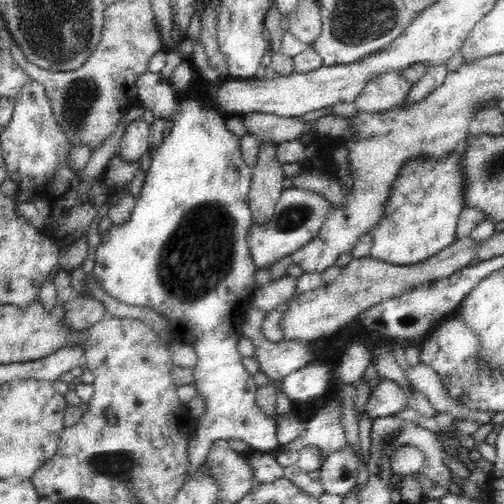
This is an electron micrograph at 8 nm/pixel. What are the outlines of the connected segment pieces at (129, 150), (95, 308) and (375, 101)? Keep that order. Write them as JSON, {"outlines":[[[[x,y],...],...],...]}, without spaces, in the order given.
{"outlines":[[[[143,118],[131,122],[119,144],[119,156],[124,162],[139,162],[149,148],[150,125]]],[[[78,296],[66,303],[62,325],[70,331],[86,331],[105,316],[108,316],[106,308],[98,300],[91,296]]],[[[388,70],[368,80],[354,104],[362,112],[384,112],[401,106],[411,88],[411,84],[404,80],[402,71]]]]}

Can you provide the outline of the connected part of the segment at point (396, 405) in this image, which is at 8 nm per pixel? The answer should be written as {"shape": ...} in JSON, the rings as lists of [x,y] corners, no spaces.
{"shape":[[[381,379],[372,390],[362,415],[367,412],[372,419],[382,418],[404,409],[407,404],[408,394],[405,388],[394,381]]]}

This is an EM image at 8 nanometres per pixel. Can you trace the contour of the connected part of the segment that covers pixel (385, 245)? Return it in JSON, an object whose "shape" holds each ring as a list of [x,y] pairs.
{"shape":[[[466,138],[466,140],[464,140],[464,142],[462,142],[462,143],[460,143],[460,144],[459,144],[459,145],[458,145],[458,146],[457,146],[457,147],[456,147],[456,148],[455,148],[455,149],[454,149],[454,150],[453,150],[453,151],[452,151],[452,152],[451,152],[451,153],[450,153],[450,154],[447,154],[447,155],[446,155],[446,156],[445,156],[445,157],[444,157],[444,158],[441,158],[441,159],[434,159],[434,158],[432,158],[432,157],[422,157],[422,158],[421,158],[421,159],[420,159],[420,160],[416,160],[416,159],[412,159],[412,160],[411,160],[411,161],[408,161],[408,162],[403,162],[403,167],[400,167],[400,168],[399,168],[399,171],[398,171],[398,174],[397,174],[397,175],[396,175],[396,178],[395,178],[395,179],[394,179],[394,182],[393,182],[393,183],[392,183],[392,184],[391,184],[391,189],[390,189],[390,194],[389,194],[389,195],[388,195],[388,198],[387,198],[387,199],[386,199],[386,202],[385,202],[385,205],[384,205],[384,210],[383,210],[383,213],[382,213],[382,216],[381,216],[381,219],[380,219],[380,220],[379,220],[379,221],[378,221],[378,224],[377,224],[377,226],[376,226],[376,227],[374,227],[374,228],[373,228],[373,230],[372,230],[372,231],[373,231],[373,236],[372,236],[372,250],[370,250],[370,256],[372,256],[372,257],[374,257],[374,258],[376,258],[376,259],[378,259],[378,260],[381,260],[381,261],[384,261],[384,262],[387,262],[387,263],[392,263],[392,264],[396,264],[396,265],[400,265],[400,266],[408,266],[408,265],[411,265],[411,264],[418,264],[418,263],[419,263],[419,262],[424,262],[424,260],[428,260],[428,259],[429,259],[429,258],[430,258],[430,257],[431,257],[431,256],[434,256],[434,255],[435,255],[435,254],[438,254],[438,253],[439,253],[439,252],[440,252],[440,251],[441,251],[441,250],[444,250],[444,248],[446,248],[446,247],[447,247],[447,246],[450,246],[450,245],[451,245],[451,244],[452,244],[452,243],[453,243],[453,242],[454,242],[454,241],[455,241],[455,240],[456,240],[456,239],[457,239],[457,238],[456,238],[456,230],[457,230],[457,222],[458,222],[458,216],[460,216],[460,212],[462,212],[462,210],[464,210],[464,207],[465,207],[465,206],[464,206],[464,190],[466,190],[466,177],[464,177],[464,173],[462,173],[462,154],[464,154],[464,146],[465,146],[465,142],[466,142],[466,141],[467,141],[467,138]]]}

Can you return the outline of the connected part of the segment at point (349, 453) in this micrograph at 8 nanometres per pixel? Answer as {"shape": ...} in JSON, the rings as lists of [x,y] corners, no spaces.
{"shape":[[[351,446],[338,452],[330,452],[319,469],[319,481],[326,494],[345,496],[355,487],[359,471],[360,455]]]}

